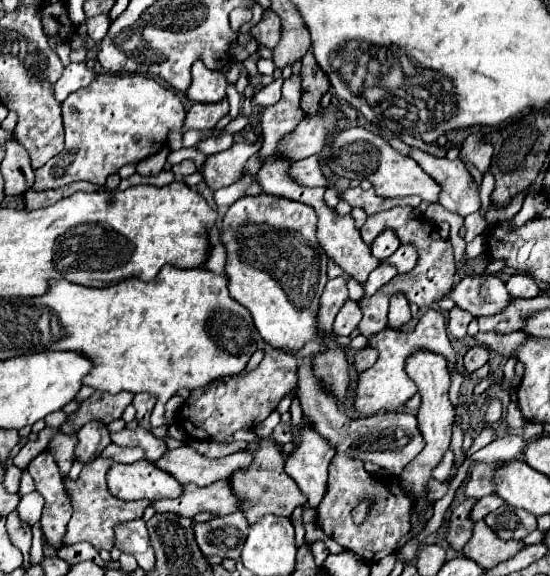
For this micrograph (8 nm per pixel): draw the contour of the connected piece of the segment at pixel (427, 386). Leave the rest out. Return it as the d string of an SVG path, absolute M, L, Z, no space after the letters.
M417 351L415 355L409 357L407 361L407 375L415 381L419 393L421 393L421 407L417 411L417 425L419 431L423 435L425 447L423 451L403 469L403 473L399 475L399 485L403 487L403 491L407 493L407 497L413 501L413 511L411 511L411 525L417 525L421 521L421 515L427 513L435 503L427 499L427 483L433 477L433 469L441 463L445 451L451 445L451 433L453 433L453 419L455 419L455 411L453 405L447 397L449 385L451 385L451 373L447 369L447 361L441 355L429 353L429 351Z

